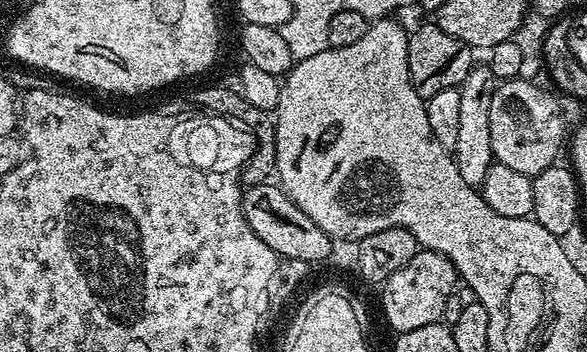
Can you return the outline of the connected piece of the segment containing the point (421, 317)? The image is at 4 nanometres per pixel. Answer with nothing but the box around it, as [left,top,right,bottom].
[382,248,457,334]

